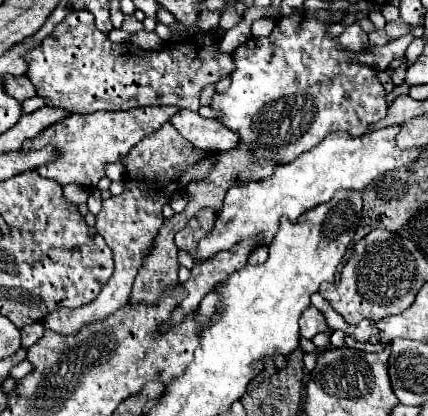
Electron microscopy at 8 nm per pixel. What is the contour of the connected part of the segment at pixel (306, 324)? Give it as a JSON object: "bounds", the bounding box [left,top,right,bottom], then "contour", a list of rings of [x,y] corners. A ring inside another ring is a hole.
{"bounds":[300,306,328,338],"contour":[[[310,306],[302,314],[304,314],[300,318],[300,334],[302,334],[302,338],[314,338],[318,332],[326,332],[328,330],[328,326],[324,322],[324,316],[320,314],[318,308]]]}

